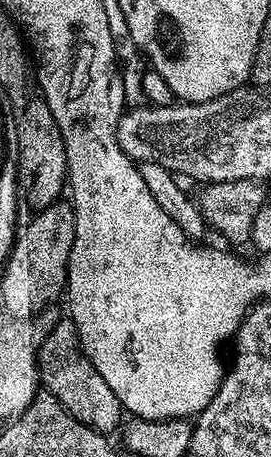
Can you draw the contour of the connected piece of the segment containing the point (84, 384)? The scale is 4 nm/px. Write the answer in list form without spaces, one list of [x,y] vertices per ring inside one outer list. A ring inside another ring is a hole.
[[[58,319],[45,330],[38,347],[38,380],[45,392],[51,393],[73,417],[92,426],[97,433],[110,435],[114,428],[115,432],[123,424],[124,410],[120,399],[116,399],[112,387],[100,379],[100,371],[96,371],[84,355],[74,321]]]

